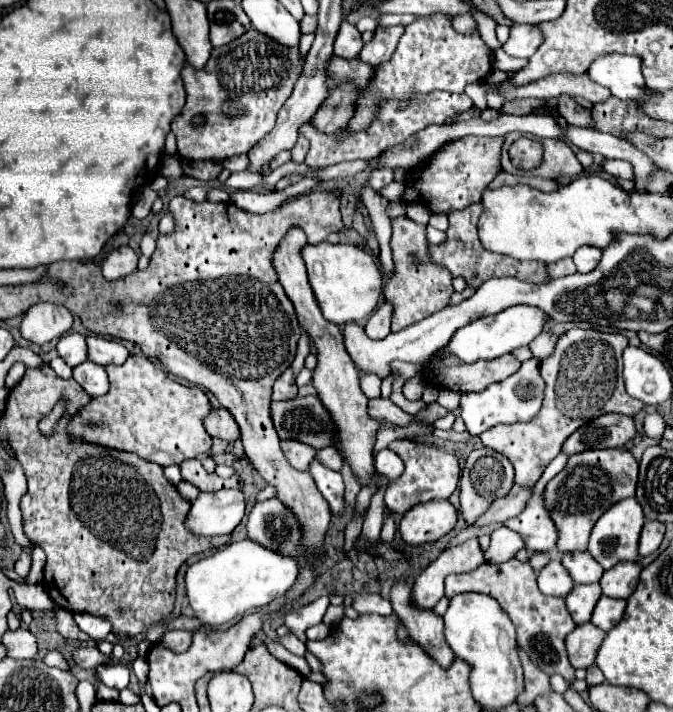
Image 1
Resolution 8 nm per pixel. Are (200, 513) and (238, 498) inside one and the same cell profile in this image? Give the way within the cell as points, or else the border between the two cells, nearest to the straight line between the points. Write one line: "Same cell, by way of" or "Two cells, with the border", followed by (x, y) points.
Same cell, by way of (212, 507)

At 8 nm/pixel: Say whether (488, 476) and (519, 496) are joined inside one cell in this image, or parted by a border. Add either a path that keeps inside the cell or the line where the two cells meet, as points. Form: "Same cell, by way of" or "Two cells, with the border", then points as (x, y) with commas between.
Two cells, with the border (473, 525), (482, 518), (482, 515), (486, 514), (486, 511), (490, 510), (492, 503), (496, 499), (508, 495), (515, 484)

